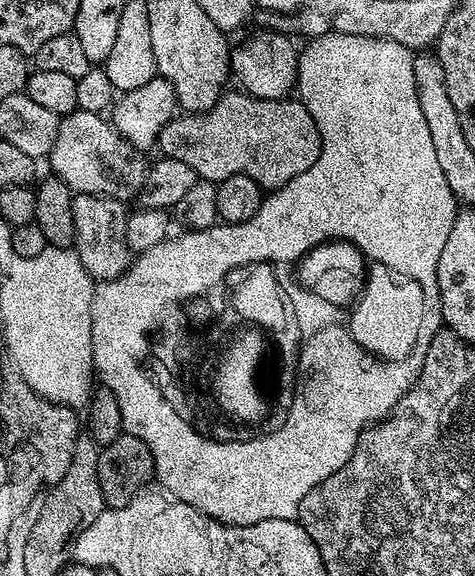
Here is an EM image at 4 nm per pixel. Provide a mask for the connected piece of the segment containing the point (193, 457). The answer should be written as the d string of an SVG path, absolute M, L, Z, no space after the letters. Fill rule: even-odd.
M332 31L327 33L325 36L319 36L310 39L305 45L307 45L306 48L304 49L302 47L300 49L297 58L297 81L295 88L297 92L301 91L301 93L299 93L299 99L301 103L304 104L305 109L311 114L311 118L315 118L317 129L319 130L319 134L321 135L321 153L319 154L319 158L316 160L316 162L314 162L313 165L310 166L310 168L308 168L307 170L303 170L303 174L299 174L291 182L287 182L285 185L283 185L283 187L272 189L272 191L270 191L268 195L266 195L264 199L262 199L261 205L259 206L258 210L255 211L255 214L252 214L251 218L247 219L247 221L239 222L238 224L221 222L214 227L203 229L201 231L185 230L181 232L182 236L175 237L176 235L174 235L172 238L166 238L165 241L163 241L163 243L159 246L155 246L151 250L140 253L140 255L138 255L136 259L134 259L132 263L130 263L129 269L127 269L126 272L121 276L115 277L114 280L106 280L104 282L98 283L93 294L93 322L91 326L91 336L93 338L93 370L96 379L100 381L100 383L104 385L104 387L109 388L111 390L111 394L115 394L115 398L119 402L119 414L121 415L122 429L124 429L124 431L128 433L128 435L139 438L147 445L149 452L151 453L151 455L153 455L153 470L155 473L156 483L160 485L160 487L164 489L164 491L168 493L168 495L172 497L173 500L186 503L187 506L194 507L195 510L201 511L204 515L210 516L210 518L215 519L219 523L223 524L254 524L255 522L263 522L264 520L294 519L294 517L296 517L297 511L299 510L299 502L303 502L305 495L309 493L310 490L315 486L319 486L321 483L323 483L323 481L325 481L327 478L331 478L331 474L335 474L340 470L342 466L344 466L345 463L347 463L347 461L349 461L351 454L353 453L355 446L357 445L357 440L361 437L362 432L364 432L365 429L369 427L369 425L384 420L385 417L388 416L390 412L392 412L393 407L395 407L395 405L400 402L403 397L405 397L406 392L408 392L409 389L412 388L414 382L417 381L417 375L421 373L421 360L416 361L412 359L409 360L409 363L407 363L407 350L405 350L405 352L403 352L401 356L389 356L389 354L383 354L383 352L379 352L379 350L375 350L375 348L371 348L371 346L369 346L368 353L360 350L351 350L348 344L351 341L351 336L347 334L347 332L349 332L349 330L347 330L347 326L349 326L351 322L355 322L355 316L357 316L357 312L359 312L359 310L345 310L345 274L339 274L339 272L343 272L343 270L347 270L347 268L351 268L351 266L343 266L343 268L327 268L327 272L323 272L323 274L321 274L319 278L311 278L311 282L307 282L307 268L303 268L303 252L305 252L305 250L301 250L301 248L309 248L309 244L313 244L313 240L321 240L321 236L353 236L353 238L355 239L355 244L359 246L359 254L357 254L357 256L359 256L359 262L363 262L363 252L361 252L361 248L365 244L365 250L372 252L373 256L381 256L381 260L385 260L385 264L393 264L393 268L401 268L401 272L409 272L411 276L417 276L417 280L421 280L421 284L425 284L425 300L429 300L429 316L433 316L433 324L437 327L427 328L426 333L423 334L423 339L421 340L422 347L419 347L419 349L417 349L417 353L419 353L422 358L427 354L427 346L425 346L425 341L431 340L429 333L431 333L432 331L438 331L443 324L441 318L441 291L439 290L439 286L437 285L437 267L439 266L439 257L441 254L443 254L444 244L446 244L447 242L448 235L451 234L451 226L453 225L453 220L457 217L459 204L454 197L451 186L448 186L447 184L447 178L445 178L443 175L443 169L441 169L438 159L435 158L435 145L431 143L431 130L427 130L427 118L423 118L423 110L421 109L421 106L419 104L419 94L417 93L417 87L415 86L415 70L413 69L414 53L410 51L410 49L405 48L403 45L396 44L395 41L377 39L375 37L350 36L347 33L341 33L339 31ZM366 220L373 220L373 224L365 229ZM189 248L209 248L209 260L201 260L201 264L205 264L205 268L201 268L201 280L193 280L193 284L201 284L200 292L189 292L189 296L185 296L185 288L189 288L189 260L197 260L197 256L189 256ZM297 252L301 252L301 256L299 256L299 258L295 258L293 262L283 262L283 258L261 258L261 256L297 256ZM241 260L249 260L249 262L247 262L247 264L243 266L243 264L241 264ZM229 267L233 267L233 286L235 286L235 284L237 284L237 286L241 284L241 288L239 288L239 290L245 290L247 306L249 306L249 308L257 308L257 310L259 310L259 314L247 316L247 314L233 314L233 312L229 312L229 310L225 308L225 302L223 302L223 286L221 286L221 314L217 314L217 316L215 316L215 308L209 308L209 302L207 302L207 298L205 298L205 296L209 296L209 288L205 288L205 280L213 280L213 276L221 277L222 272L225 272L225 270ZM129 288L169 288L169 292L173 292L173 296L177 296L177 300L169 300L169 304L161 304L161 308L157 308L157 312L153 312L153 320L149 320L149 328L145 328L145 336L141 336L141 340L145 342L145 346L144 348L141 348L141 356L137 356L137 360L133 360L133 356L105 356L105 352L129 352L129 348L133 348L133 352L137 352L137 344L133 344L133 340L125 340L125 336L129 336L129 332L133 332L133 324L129 324ZM217 320L219 320L221 324L227 324L227 326L249 326L249 328L247 328L247 330L229 330L229 328L219 328L219 326L217 326ZM273 324L297 324L297 348L285 346L285 338L277 334L279 330L275 330L275 326L273 326ZM247 334L255 334L255 336L259 338L259 354L257 354L257 356L267 356L267 366L277 366L277 364L279 364L279 360L273 360L273 356L283 356L283 354L291 354L291 350L297 350L297 368L301 368L301 364L305 364L305 352L314 352L318 345L320 345L320 347L325 350L329 350L334 347L333 340L331 337L329 337L329 335L333 334L336 336L336 338L340 338L342 341L345 341L346 343L341 342L341 344L337 344L335 350L339 354L345 354L347 356L347 364L349 366L355 366L355 370L357 370L357 374L359 374L359 384L361 384L361 408L347 408L347 402L345 402L345 408L291 408L291 410L289 410L289 416L279 416L279 418L267 418L267 416L265 416L265 420L263 420L263 422L253 422L253 424L249 424L249 426L247 426L247 424L241 424L241 416L229 416L229 410L225 410L225 406L223 406L223 404L219 404L217 380L219 380L221 368L223 368L223 364L225 364L225 360L227 360L227 356L229 356L231 348L233 348L233 346L235 346L235 344L237 344L237 342L239 342L239 340L241 340L243 336L247 336ZM192 427L206 428L206 430L209 431L213 436L230 436L230 438L234 440L234 444L224 444L224 442L221 440L204 440L204 438L201 437L200 434L197 433L196 430Z

